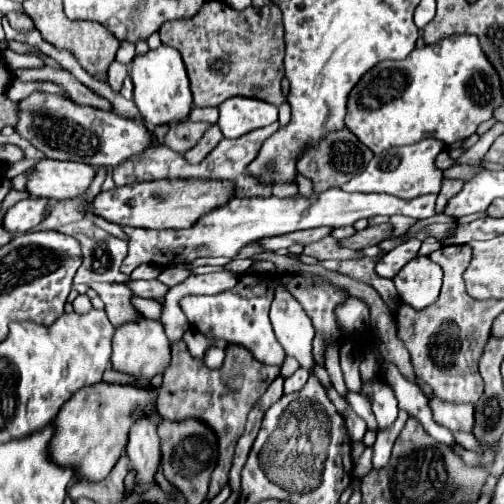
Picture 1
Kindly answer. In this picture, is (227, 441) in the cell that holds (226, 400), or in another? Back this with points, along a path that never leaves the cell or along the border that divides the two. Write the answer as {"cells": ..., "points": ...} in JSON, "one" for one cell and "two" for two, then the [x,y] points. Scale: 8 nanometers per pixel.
{"cells":"one","points":[[231,435]]}

